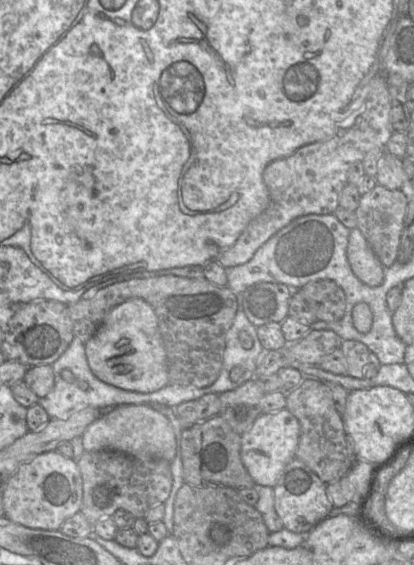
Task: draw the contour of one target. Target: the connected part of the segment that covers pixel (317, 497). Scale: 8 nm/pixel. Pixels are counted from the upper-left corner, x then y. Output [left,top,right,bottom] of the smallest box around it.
[273,457,334,533]

